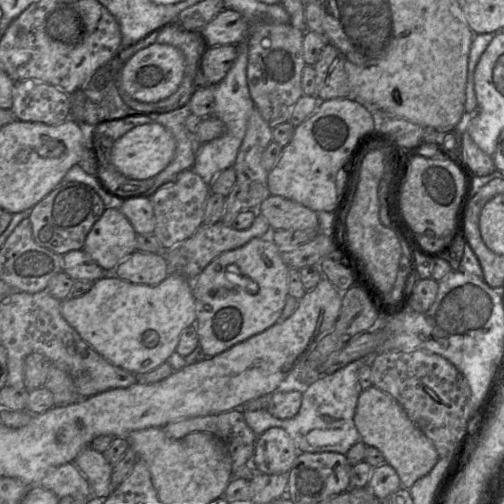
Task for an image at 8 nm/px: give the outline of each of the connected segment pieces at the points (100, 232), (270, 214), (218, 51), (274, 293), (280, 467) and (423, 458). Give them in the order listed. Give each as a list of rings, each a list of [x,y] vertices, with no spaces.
[[[107,207],[88,233],[83,251],[106,272],[113,272],[117,265],[136,251],[136,236],[132,224],[116,207]]]
[[[269,195],[257,208],[274,230],[318,229],[317,212],[288,198]]]
[[[219,45],[207,48],[199,69],[207,85],[217,85],[228,73],[238,55],[237,45]]]
[[[252,238],[241,247],[225,251],[213,259],[192,282],[196,303],[196,330],[199,345],[208,357],[215,356],[278,322],[288,293],[288,270],[280,248],[273,240]]]
[[[271,427],[257,437],[251,464],[265,474],[289,473],[299,453],[287,431]]]
[[[375,386],[361,391],[354,414],[354,424],[360,440],[383,454],[385,462],[397,472],[404,488],[411,488],[418,479],[428,474],[439,460],[432,442],[409,418],[400,404]]]

